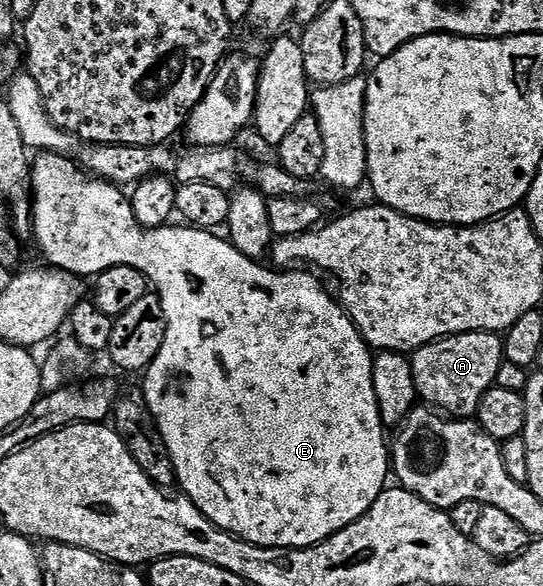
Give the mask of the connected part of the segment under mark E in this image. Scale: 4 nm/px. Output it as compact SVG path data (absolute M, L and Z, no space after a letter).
M59 151L40 152L36 156L39 158L35 157L30 166L29 193L33 198L34 240L39 240L40 251L51 259L50 264L56 269L64 269L66 273L84 279L94 279L109 267L137 267L137 271L146 275L154 292L159 294L161 307L165 307L165 343L161 343L157 359L153 359L145 371L144 377L147 378L141 382L141 388L149 403L149 411L153 411L153 419L161 431L161 439L165 439L165 447L169 447L178 488L183 488L180 490L219 529L270 549L307 549L361 519L361 515L365 515L365 511L369 511L383 490L388 488L389 441L383 438L385 426L377 407L377 394L373 392L372 350L359 334L353 319L333 296L332 290L330 293L311 273L266 269L258 260L241 255L230 240L222 236L214 237L217 235L206 229L188 227L183 223L168 223L155 229L143 226L134 217L128 194L120 186L84 171L76 162L75 166L61 154Z

